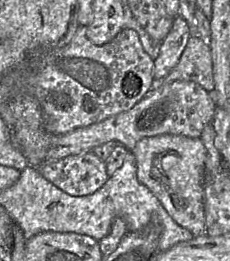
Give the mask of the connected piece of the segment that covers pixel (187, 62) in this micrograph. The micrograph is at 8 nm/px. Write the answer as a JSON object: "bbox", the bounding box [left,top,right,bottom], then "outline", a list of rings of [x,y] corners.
{"bbox":[160,35,214,92],"outline":[[[192,35],[178,64],[160,81],[161,83],[170,83],[177,80],[193,81],[208,92],[214,90],[213,62],[206,40]]]}

